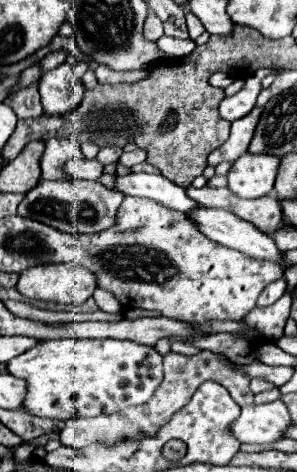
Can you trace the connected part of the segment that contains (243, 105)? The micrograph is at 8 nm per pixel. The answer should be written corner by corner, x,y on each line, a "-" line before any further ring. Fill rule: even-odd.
258,70
254,76
250,76
246,80
244,88
238,94
234,94
230,98
224,98
220,102
220,116
224,120
228,120
228,122
244,118
254,108
254,104
256,104
256,98
260,94
260,82
262,82
262,78
266,74
270,74
270,72
276,72
276,70

